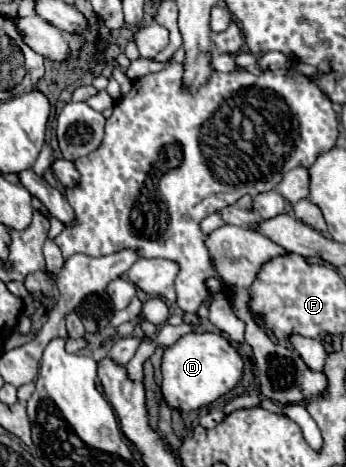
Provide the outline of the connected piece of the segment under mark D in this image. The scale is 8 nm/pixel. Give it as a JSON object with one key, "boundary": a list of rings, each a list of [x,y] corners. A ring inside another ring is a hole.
{"boundary":[[[186,334],[174,346],[164,350],[162,356],[162,380],[160,392],[168,408],[178,412],[192,412],[200,406],[214,402],[216,398],[230,392],[242,376],[242,356],[238,350],[220,334]]]}

